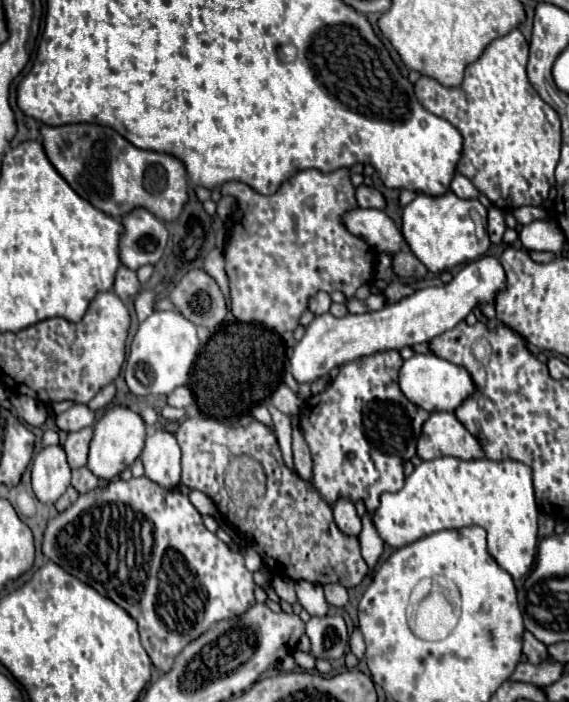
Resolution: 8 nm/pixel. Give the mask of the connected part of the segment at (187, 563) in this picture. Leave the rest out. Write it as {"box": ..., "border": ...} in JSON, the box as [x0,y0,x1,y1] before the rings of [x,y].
{"box":[43,477,255,673],"border":[[[133,477],[129,481],[111,479],[103,487],[79,495],[69,509],[49,521],[43,537],[43,553],[67,573],[123,607],[137,621],[141,643],[151,663],[163,673],[171,671],[175,657],[191,641],[209,631],[213,623],[241,617],[255,605],[255,581],[253,573],[245,567],[243,555],[229,549],[229,545],[203,525],[189,495],[167,491],[147,477]]]}

